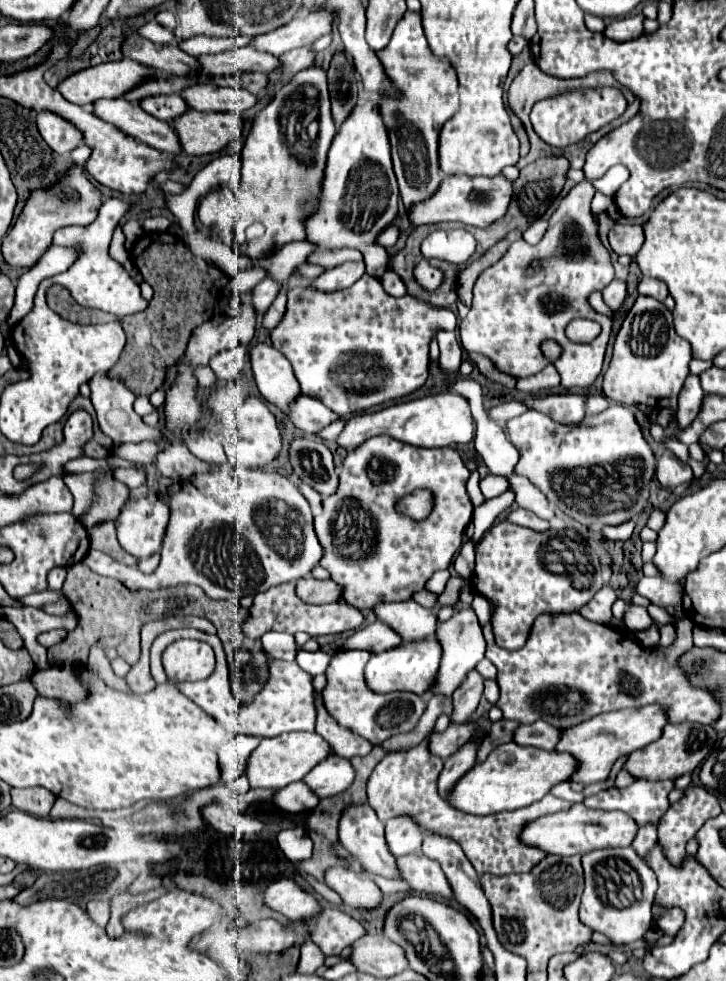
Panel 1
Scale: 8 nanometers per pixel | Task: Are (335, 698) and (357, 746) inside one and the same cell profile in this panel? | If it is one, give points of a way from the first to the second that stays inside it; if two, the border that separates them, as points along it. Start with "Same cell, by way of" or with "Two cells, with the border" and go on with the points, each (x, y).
Two cells, with the border (320, 699), (324, 702), (327, 712), (336, 720), (340, 727), (350, 730), (354, 735), (358, 735), (358, 737), (365, 738), (373, 746)

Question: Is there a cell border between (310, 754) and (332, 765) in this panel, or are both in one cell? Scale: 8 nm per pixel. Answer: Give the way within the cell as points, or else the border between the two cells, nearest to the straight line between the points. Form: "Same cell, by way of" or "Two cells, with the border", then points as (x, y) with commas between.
Two cells, with the border (302, 781), (302, 779), (305, 777), (305, 774), (308, 774), (317, 764), (319, 764), (319, 762), (322, 762), (329, 755)

